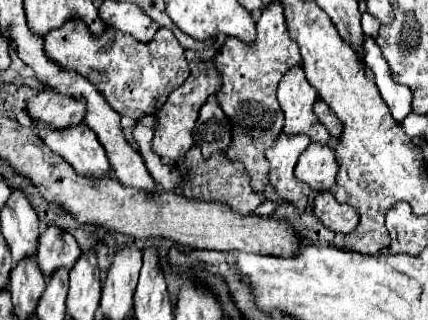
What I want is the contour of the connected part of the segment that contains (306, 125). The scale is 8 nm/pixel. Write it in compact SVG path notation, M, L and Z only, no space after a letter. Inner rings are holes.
M292 68L282 76L278 86L278 102L286 116L284 132L288 134L306 134L314 142L328 142L330 134L326 126L314 116L314 102L318 92L310 86L304 76L304 68Z

